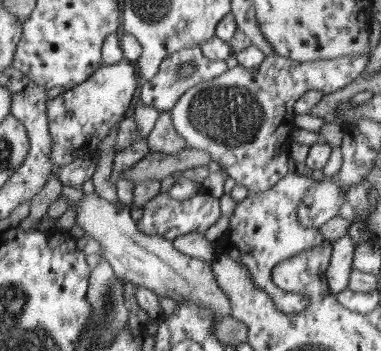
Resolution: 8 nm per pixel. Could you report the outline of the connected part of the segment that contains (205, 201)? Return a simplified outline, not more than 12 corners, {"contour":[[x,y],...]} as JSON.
{"contour":[[206,191],[186,200],[160,192],[134,215],[142,234],[173,242],[206,234],[220,200]]}

